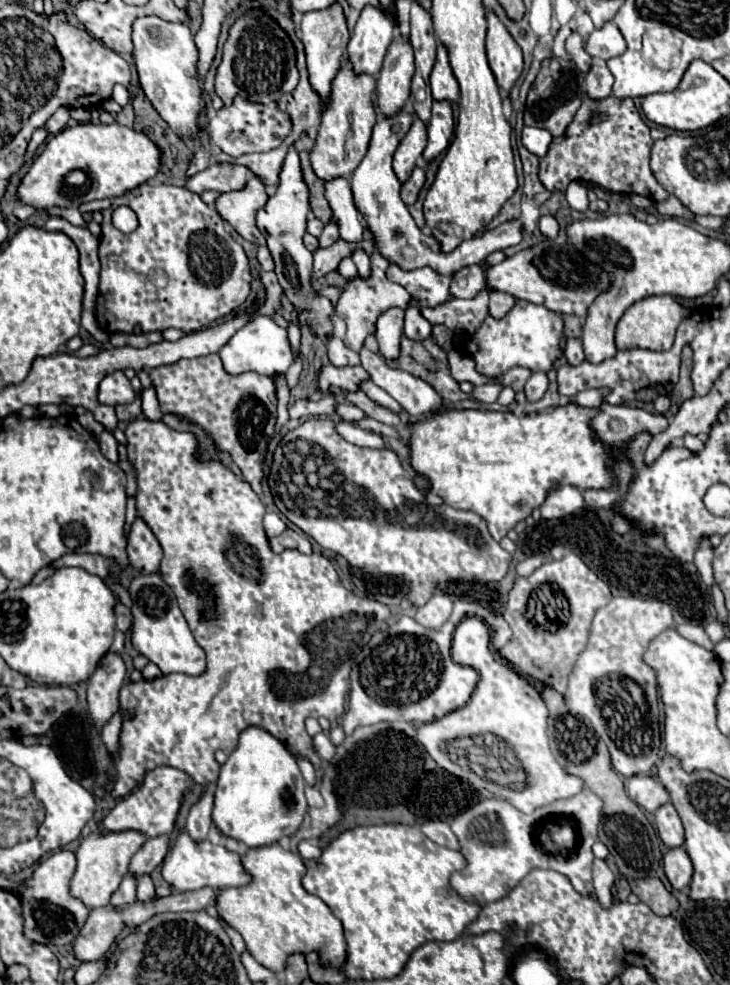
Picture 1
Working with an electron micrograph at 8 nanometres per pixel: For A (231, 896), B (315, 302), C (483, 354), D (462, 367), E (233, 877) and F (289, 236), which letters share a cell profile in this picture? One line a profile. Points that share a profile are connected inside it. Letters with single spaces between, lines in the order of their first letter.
A
B F
C
D
E

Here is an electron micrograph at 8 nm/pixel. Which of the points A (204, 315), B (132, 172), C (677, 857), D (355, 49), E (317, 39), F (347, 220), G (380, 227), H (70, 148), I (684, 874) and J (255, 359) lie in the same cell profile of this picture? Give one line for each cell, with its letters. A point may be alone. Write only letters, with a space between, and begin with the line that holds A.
A
B H
C I
D
E
F
G
J

